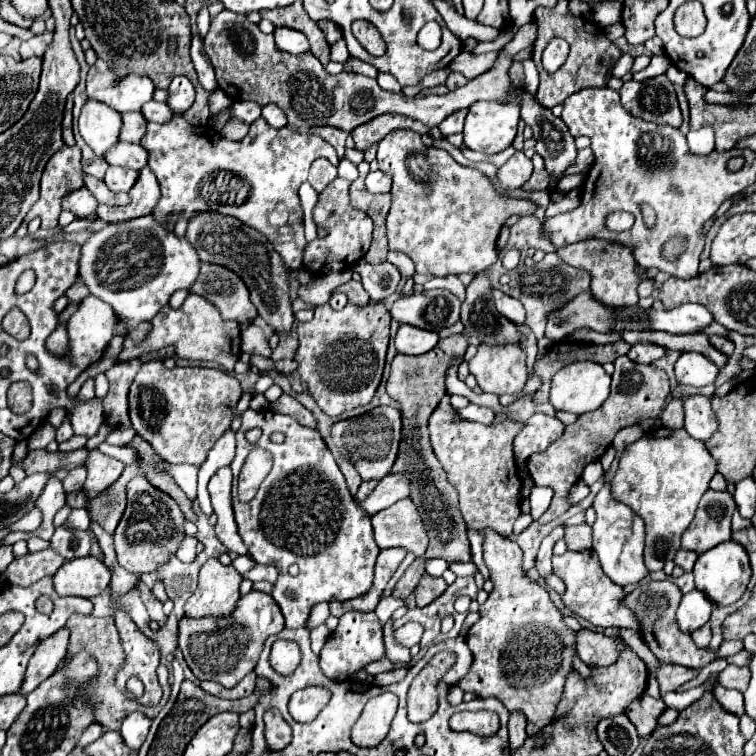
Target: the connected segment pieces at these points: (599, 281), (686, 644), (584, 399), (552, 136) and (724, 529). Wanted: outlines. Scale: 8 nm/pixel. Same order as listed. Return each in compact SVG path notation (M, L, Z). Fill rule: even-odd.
M583 240L583 242L575 242L569 244L565 248L557 250L557 256L571 266L579 266L589 270L591 274L591 296L609 308L627 308L627 306L635 306L637 304L637 284L639 278L635 274L635 260L631 256L631 250L625 248L623 244L613 244L607 240Z
M665 580L665 582L649 582L645 586L639 586L637 590L633 590L631 594L627 594L621 604L625 608L629 608L637 620L639 620L639 634L643 636L645 644L651 648L651 652L661 660L661 662L673 662L673 664L681 664L681 666L687 666L687 668L703 668L705 664L709 664L715 654L705 648L705 650L699 650L691 638L691 634L683 634L679 628L677 628L677 622L675 622L675 610L681 602L681 590Z
M573 362L553 376L549 402L555 410L585 414L607 400L609 384L611 376L605 374L601 364Z
M521 90L521 118L523 118L525 124L529 124L533 128L533 134L535 134L535 140L537 140L535 150L537 150L537 154L543 156L545 168L551 174L551 188L555 188L559 184L559 180L567 174L567 168L577 158L575 138L569 134L565 122L559 116L555 116L549 108L541 106L539 100L531 92L527 92L527 90Z
M707 490L699 502L695 520L681 536L681 548L703 554L713 546L731 540L731 516L735 512L733 496L723 490Z

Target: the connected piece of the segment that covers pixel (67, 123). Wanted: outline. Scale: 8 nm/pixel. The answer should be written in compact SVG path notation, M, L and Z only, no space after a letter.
M69 98L67 108L65 108L65 118L63 118L63 142L67 146L75 146L75 138L73 138L73 132L71 132L71 108L73 108L73 102Z

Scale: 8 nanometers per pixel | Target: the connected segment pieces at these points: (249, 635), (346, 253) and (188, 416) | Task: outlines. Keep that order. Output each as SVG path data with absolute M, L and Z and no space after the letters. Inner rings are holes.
M251 590L237 602L237 612L225 620L201 618L201 620L179 620L179 650L185 656L185 662L199 680L213 680L225 688L233 688L241 682L257 664L265 640L271 634L279 634L285 626L279 604L271 594Z
M335 178L321 194L313 210L313 220L317 226L325 228L327 236L315 238L313 242L307 242L305 252L303 252L303 268L311 272L313 276L323 276L329 272L341 272L341 270L351 270L369 250L371 246L371 236L373 236L373 220L361 212L355 210L349 204L349 182Z
M149 360L131 384L129 416L135 432L153 446L161 460L201 466L207 452L231 428L241 394L239 380L223 370L181 366L167 370L161 360Z

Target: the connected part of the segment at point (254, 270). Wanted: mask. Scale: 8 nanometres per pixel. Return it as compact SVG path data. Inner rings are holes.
M201 212L191 216L185 236L203 262L221 264L243 278L243 282L249 286L251 302L255 304L259 316L275 330L275 334L291 332L295 316L291 312L291 300L287 290L289 268L283 264L275 248L265 240L265 236L261 236L255 228L239 222L237 218L219 212Z

